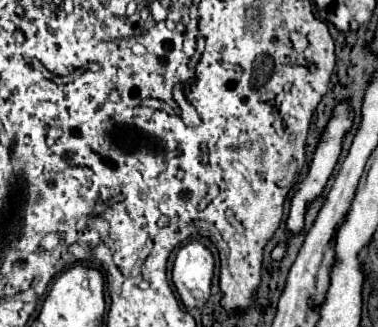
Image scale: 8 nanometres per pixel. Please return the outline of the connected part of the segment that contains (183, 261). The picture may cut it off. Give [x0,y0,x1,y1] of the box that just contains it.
[173,239,215,309]

